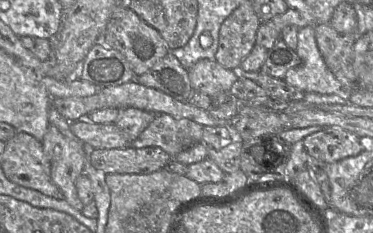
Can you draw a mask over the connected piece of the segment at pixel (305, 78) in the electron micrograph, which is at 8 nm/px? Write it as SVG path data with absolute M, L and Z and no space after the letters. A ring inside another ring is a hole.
M314 26L299 29L295 50L302 62L286 72L284 81L305 93L337 94L342 85L327 67L318 49Z

